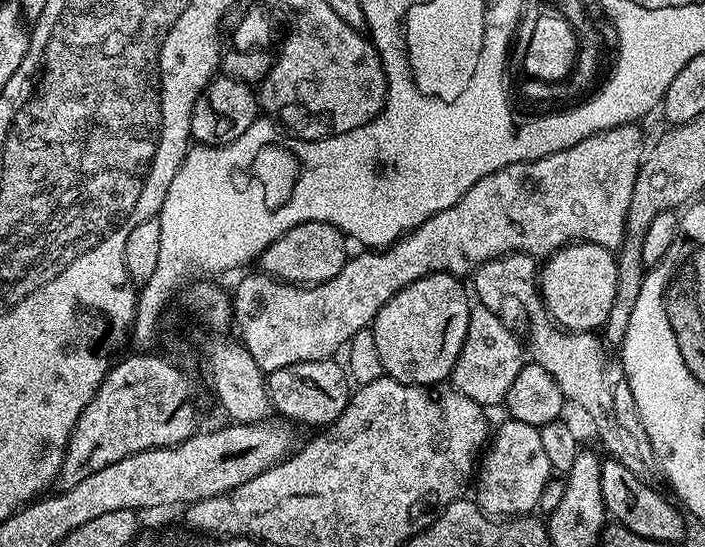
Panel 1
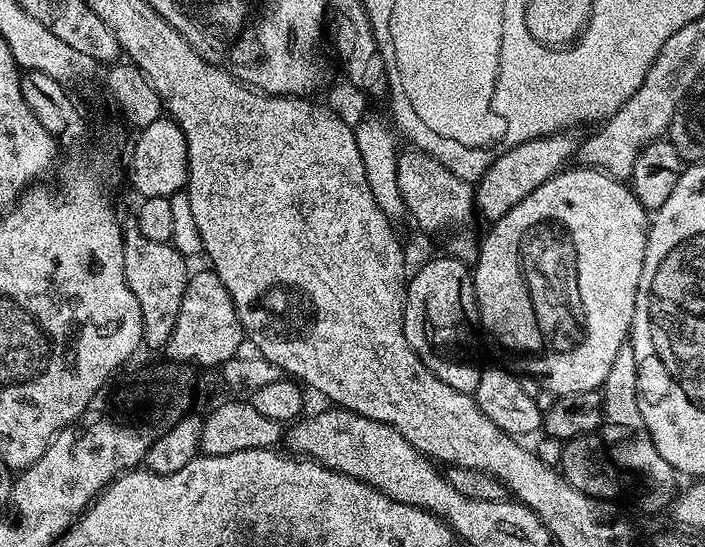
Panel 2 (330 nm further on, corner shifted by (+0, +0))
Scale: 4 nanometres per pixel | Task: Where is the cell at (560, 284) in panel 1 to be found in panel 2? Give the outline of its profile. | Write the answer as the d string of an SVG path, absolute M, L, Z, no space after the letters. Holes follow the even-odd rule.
M575 166L567 172L561 170L545 184L538 186L534 194L522 198L518 206L514 206L502 218L491 225L488 233L483 233L478 244L474 261L474 283L476 286L476 306L480 309L480 324L508 352L516 352L516 360L524 372L529 372L553 397L569 396L579 392L595 392L603 389L606 374L610 374L610 366L614 366L614 358L618 350L629 339L636 305L636 291L642 278L642 262L646 258L646 242L648 241L649 213L638 202L631 187L623 180L615 180L598 168Z

